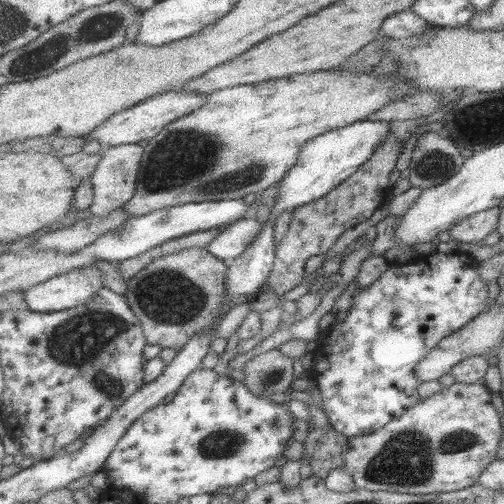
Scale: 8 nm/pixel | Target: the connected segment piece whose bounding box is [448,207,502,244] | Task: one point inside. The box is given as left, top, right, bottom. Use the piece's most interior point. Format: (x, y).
(476, 229)

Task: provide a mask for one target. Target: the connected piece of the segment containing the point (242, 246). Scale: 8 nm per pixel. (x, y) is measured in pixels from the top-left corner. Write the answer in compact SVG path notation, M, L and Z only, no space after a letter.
M255 216L246 217L223 230L207 248L217 258L230 263L245 253L251 242L256 241L263 228L264 224Z

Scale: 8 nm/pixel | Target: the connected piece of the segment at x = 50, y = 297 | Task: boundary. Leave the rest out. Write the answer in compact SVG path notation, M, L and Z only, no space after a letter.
M95 268L76 269L27 290L29 309L38 313L59 312L85 304L104 288L102 273Z

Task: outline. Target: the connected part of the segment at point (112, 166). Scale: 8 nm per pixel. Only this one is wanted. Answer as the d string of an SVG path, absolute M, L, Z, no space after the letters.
M124 144L110 147L100 160L97 170L92 174L95 192L94 204L90 207L93 216L105 219L113 211L121 209L136 194L136 188L143 162L145 147L135 144Z

